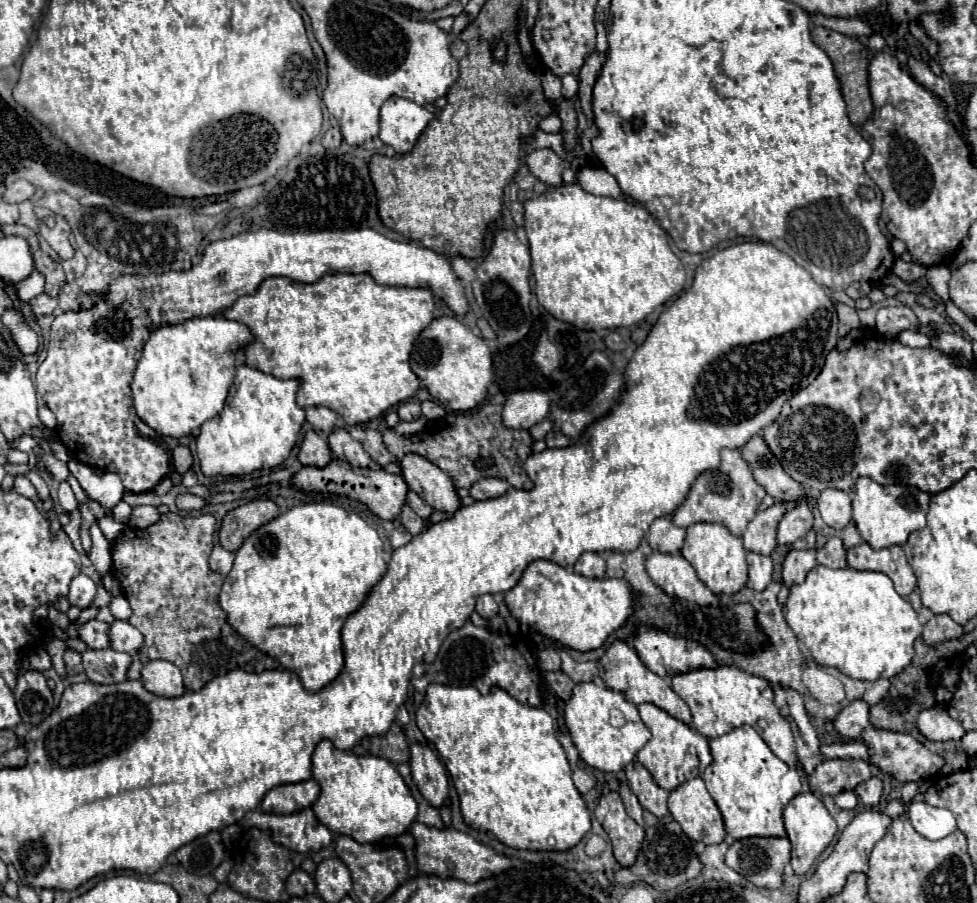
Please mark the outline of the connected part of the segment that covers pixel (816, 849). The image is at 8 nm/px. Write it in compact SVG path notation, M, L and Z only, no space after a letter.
M802 792L788 802L788 806L784 808L784 826L788 832L788 840L792 844L792 868L798 876L804 876L812 868L816 858L838 832L836 820L828 814L826 806L812 792Z

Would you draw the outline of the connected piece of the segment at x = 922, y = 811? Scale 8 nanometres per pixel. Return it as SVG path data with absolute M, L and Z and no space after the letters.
M912 802L908 806L908 818L916 832L928 840L940 840L956 830L956 820L950 810L934 808L926 802Z

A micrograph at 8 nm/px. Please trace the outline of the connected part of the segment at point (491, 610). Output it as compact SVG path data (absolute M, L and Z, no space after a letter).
M490 594L480 596L478 602L476 602L476 612L478 612L482 618L486 618L486 620L492 618L492 616L496 616L496 614L498 614L498 604L496 604L494 596L490 596Z

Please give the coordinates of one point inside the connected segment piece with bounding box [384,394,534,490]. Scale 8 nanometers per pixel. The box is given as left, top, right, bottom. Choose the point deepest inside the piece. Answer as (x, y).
(468, 446)

